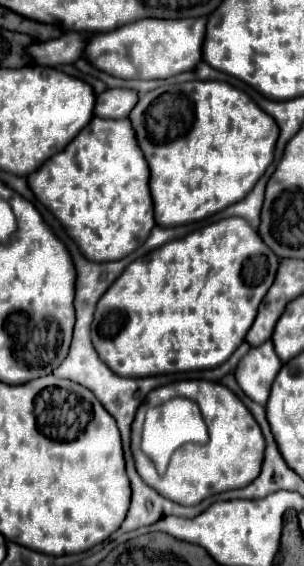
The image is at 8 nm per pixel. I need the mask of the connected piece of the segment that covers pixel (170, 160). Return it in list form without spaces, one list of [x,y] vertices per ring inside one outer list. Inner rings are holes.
[[[189,81],[157,87],[139,97],[129,113],[137,145],[149,165],[149,191],[159,227],[177,227],[201,221],[241,201],[273,161],[277,125],[241,89],[223,81]]]

